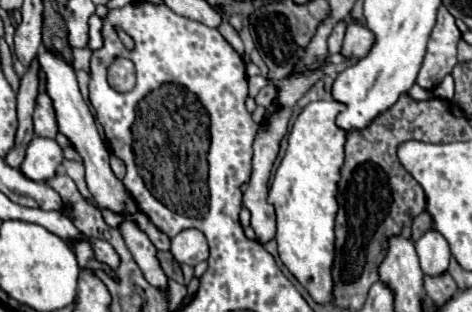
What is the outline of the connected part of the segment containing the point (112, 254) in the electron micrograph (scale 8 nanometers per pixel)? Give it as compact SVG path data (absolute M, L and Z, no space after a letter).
M90 240L92 246L94 246L94 254L100 262L108 264L110 268L118 268L120 264L120 258L118 258L118 252L106 242L106 240Z

